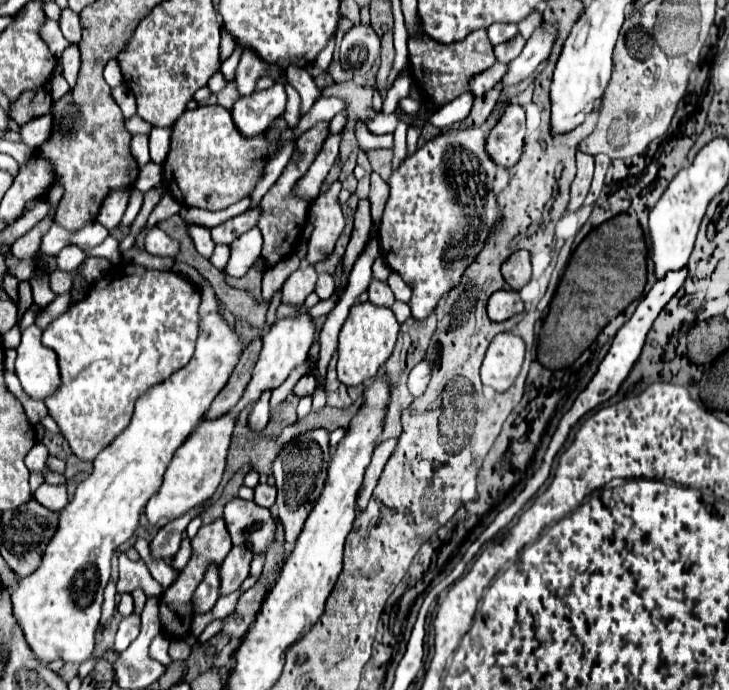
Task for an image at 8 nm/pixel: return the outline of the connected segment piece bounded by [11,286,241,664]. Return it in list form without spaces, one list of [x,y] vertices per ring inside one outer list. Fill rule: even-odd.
[[[203,286],[201,288],[201,296],[203,296],[203,304],[201,304],[201,324],[199,324],[199,338],[197,338],[197,346],[195,346],[195,354],[193,354],[193,358],[189,360],[189,364],[187,366],[183,366],[181,370],[177,370],[175,374],[171,374],[169,376],[169,380],[163,380],[161,384],[155,384],[155,386],[151,386],[141,398],[137,398],[137,402],[135,402],[135,412],[133,412],[133,418],[131,418],[131,422],[129,422],[129,426],[105,448],[105,450],[101,450],[101,454],[97,454],[97,458],[93,460],[93,474],[87,478],[87,480],[83,480],[83,482],[79,482],[79,486],[77,486],[77,490],[75,490],[75,498],[61,510],[61,518],[59,518],[59,528],[57,528],[57,534],[51,538],[51,542],[49,542],[49,546],[47,546],[47,550],[45,550],[45,554],[43,554],[43,560],[41,560],[41,566],[33,572],[33,574],[29,574],[29,576],[25,576],[25,578],[21,578],[19,582],[17,582],[17,590],[13,590],[11,592],[11,606],[13,606],[13,616],[15,616],[15,620],[17,620],[17,626],[23,630],[23,636],[25,636],[25,640],[27,640],[27,644],[29,644],[29,648],[31,648],[31,652],[33,652],[33,656],[39,660],[39,662],[53,662],[53,660],[63,660],[65,664],[67,662],[73,662],[73,664],[83,664],[83,662],[87,662],[87,660],[91,660],[93,658],[93,648],[95,648],[95,630],[97,630],[97,624],[99,624],[99,616],[101,616],[101,602],[103,602],[103,590],[105,590],[105,586],[107,586],[107,582],[109,582],[109,574],[111,574],[111,558],[113,558],[113,554],[115,554],[115,550],[117,550],[117,546],[119,544],[123,544],[125,540],[129,540],[131,536],[133,536],[133,532],[135,532],[135,528],[137,528],[137,524],[139,524],[139,516],[141,516],[141,512],[143,512],[143,506],[145,506],[145,502],[159,490],[159,486],[161,486],[161,480],[163,480],[163,474],[165,474],[165,470],[167,470],[167,466],[169,466],[169,462],[171,462],[171,458],[173,458],[173,454],[175,454],[175,450],[187,440],[187,436],[197,428],[197,424],[199,424],[199,420],[203,418],[203,414],[209,410],[209,406],[211,406],[211,402],[213,402],[213,398],[219,394],[219,390],[225,386],[225,382],[229,380],[229,376],[231,376],[231,372],[233,372],[233,368],[235,368],[235,364],[239,362],[239,356],[241,356],[241,342],[239,342],[239,336],[227,326],[227,322],[223,320],[223,316],[219,314],[219,308],[217,308],[217,300],[215,300],[215,294],[213,294],[213,290],[209,288],[209,286]]]

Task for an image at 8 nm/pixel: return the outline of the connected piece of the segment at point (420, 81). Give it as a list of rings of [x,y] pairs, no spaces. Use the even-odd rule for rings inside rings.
[[[477,30],[469,34],[469,38],[461,42],[453,42],[453,46],[441,46],[441,42],[433,42],[431,38],[409,38],[409,64],[411,64],[411,74],[419,90],[425,94],[425,102],[437,102],[437,104],[447,104],[459,94],[467,92],[467,82],[471,76],[491,68],[495,64],[495,54],[493,54],[493,44],[487,38],[487,30]],[[437,76],[447,88],[437,88]]]

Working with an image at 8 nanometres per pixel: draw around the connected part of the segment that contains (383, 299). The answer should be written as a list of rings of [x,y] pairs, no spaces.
[[[377,278],[371,280],[367,292],[369,292],[369,302],[373,302],[377,306],[391,306],[395,302],[395,296],[393,296],[389,284],[387,282],[381,282]]]

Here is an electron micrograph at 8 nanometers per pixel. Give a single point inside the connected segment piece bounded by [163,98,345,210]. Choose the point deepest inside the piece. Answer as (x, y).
(211, 165)

